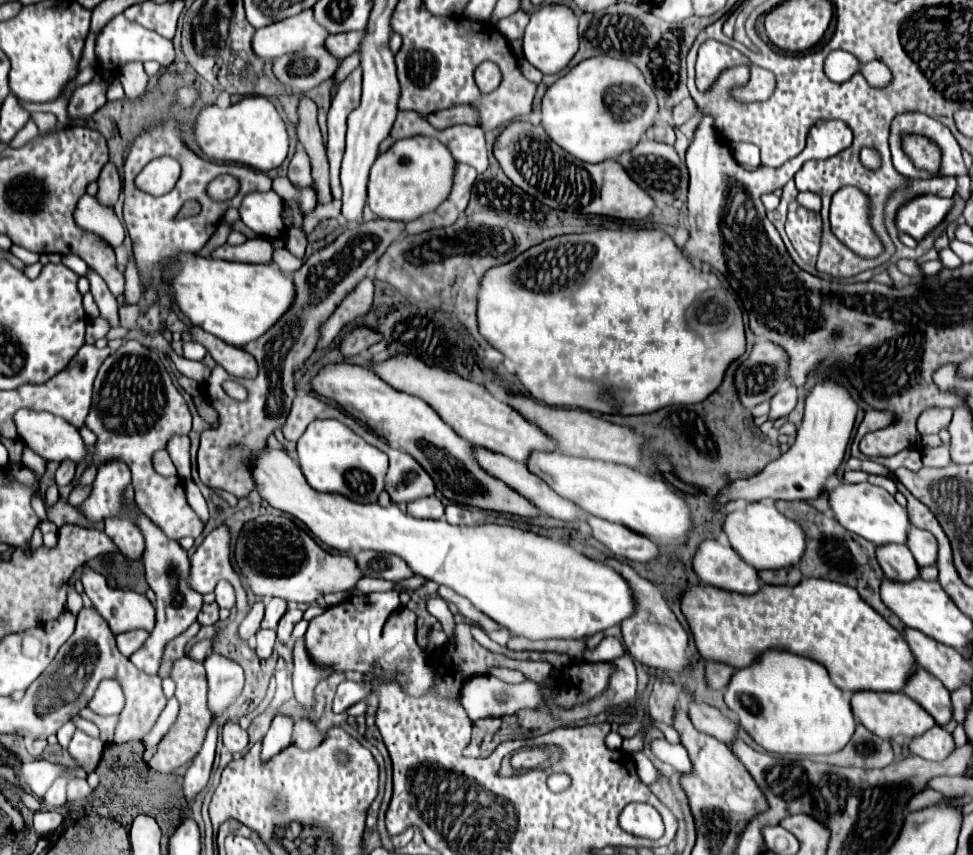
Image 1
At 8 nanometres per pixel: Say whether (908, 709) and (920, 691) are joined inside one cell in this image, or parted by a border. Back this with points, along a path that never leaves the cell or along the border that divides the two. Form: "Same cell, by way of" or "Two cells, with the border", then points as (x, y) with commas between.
Two cells, with the border (903, 692), (906, 696), (920, 704), (926, 712), (929, 712), (930, 716), (936, 720), (937, 725)

